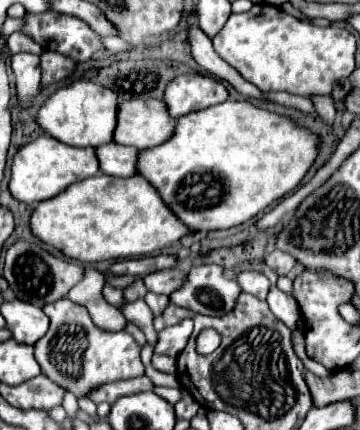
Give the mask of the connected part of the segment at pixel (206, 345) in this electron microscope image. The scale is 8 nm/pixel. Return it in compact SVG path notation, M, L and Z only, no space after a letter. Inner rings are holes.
M204 330L200 336L198 336L198 346L196 350L200 354L210 354L216 350L216 346L220 344L220 336L218 332L212 332L212 330Z

